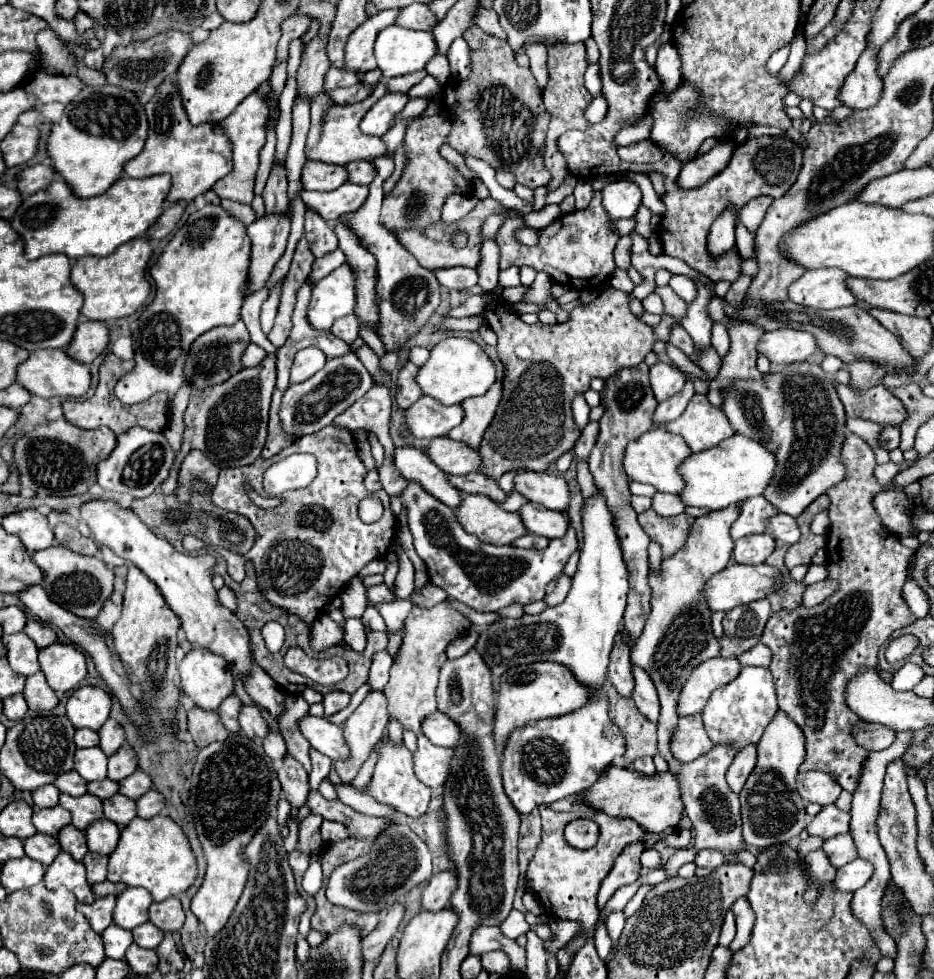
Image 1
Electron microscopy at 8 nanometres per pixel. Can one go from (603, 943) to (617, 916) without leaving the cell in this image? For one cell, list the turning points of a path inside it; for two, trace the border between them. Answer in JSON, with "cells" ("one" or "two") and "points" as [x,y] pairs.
{"cells":"two","points":[[604,919],[606,921],[606,927],[609,936],[615,944]]}

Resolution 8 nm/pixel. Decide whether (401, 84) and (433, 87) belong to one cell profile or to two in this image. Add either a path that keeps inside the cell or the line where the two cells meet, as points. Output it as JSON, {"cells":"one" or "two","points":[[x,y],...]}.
{"cells":"two","points":[[407,95],[407,92],[410,92],[410,89],[415,84],[424,80],[425,76],[428,75]]}

